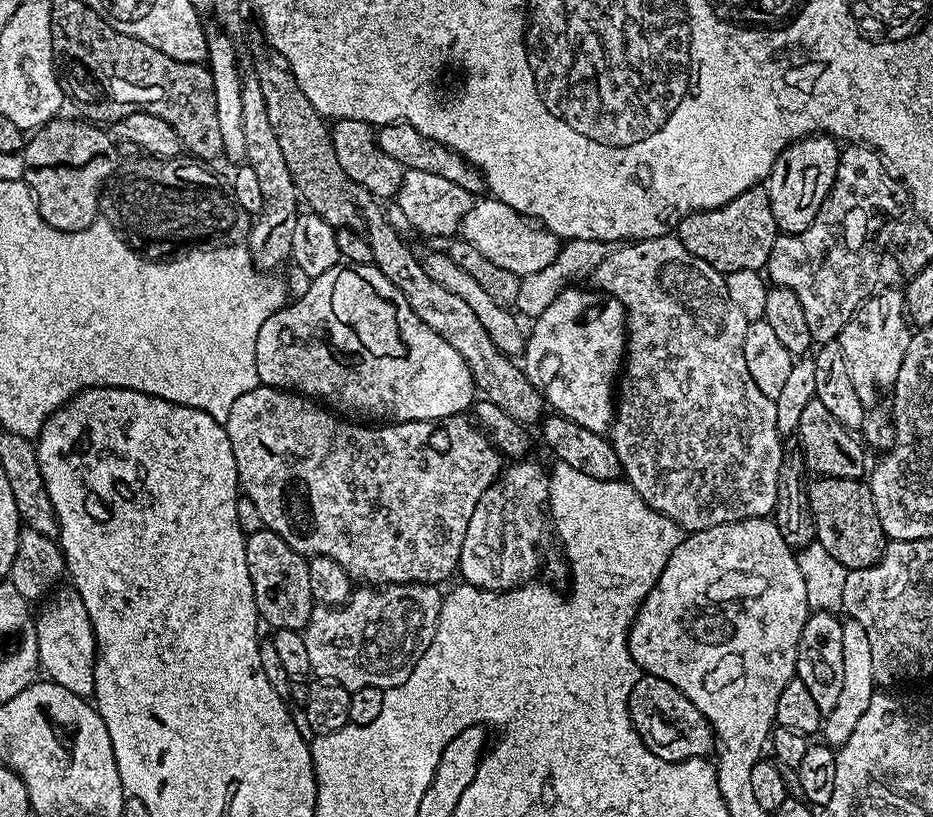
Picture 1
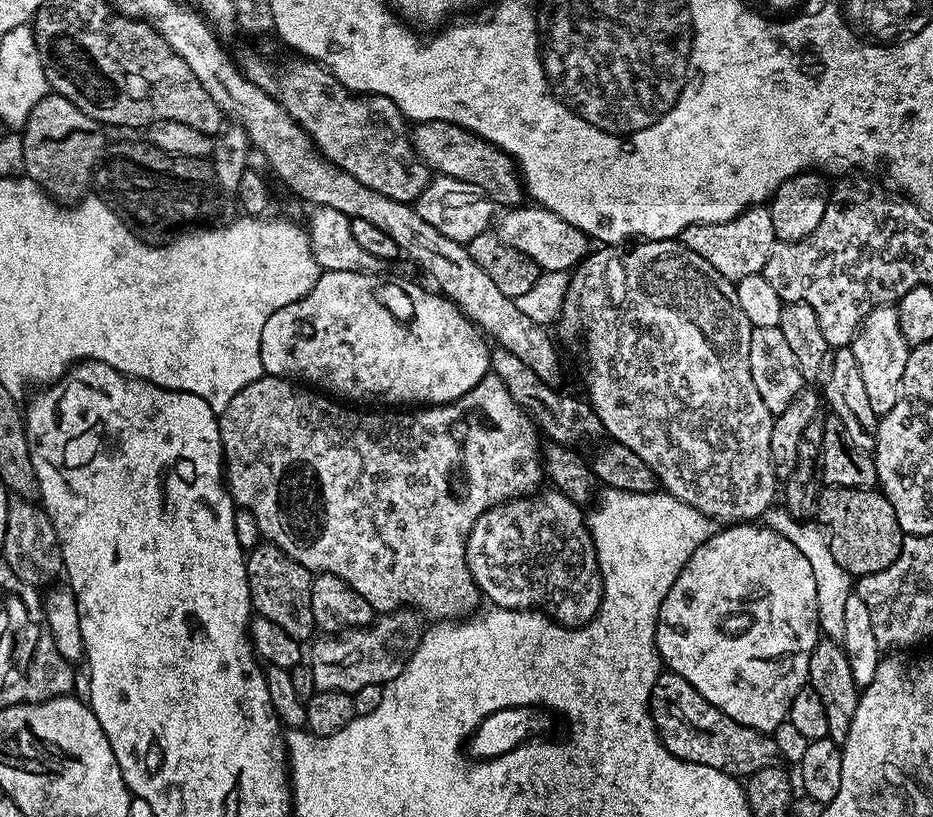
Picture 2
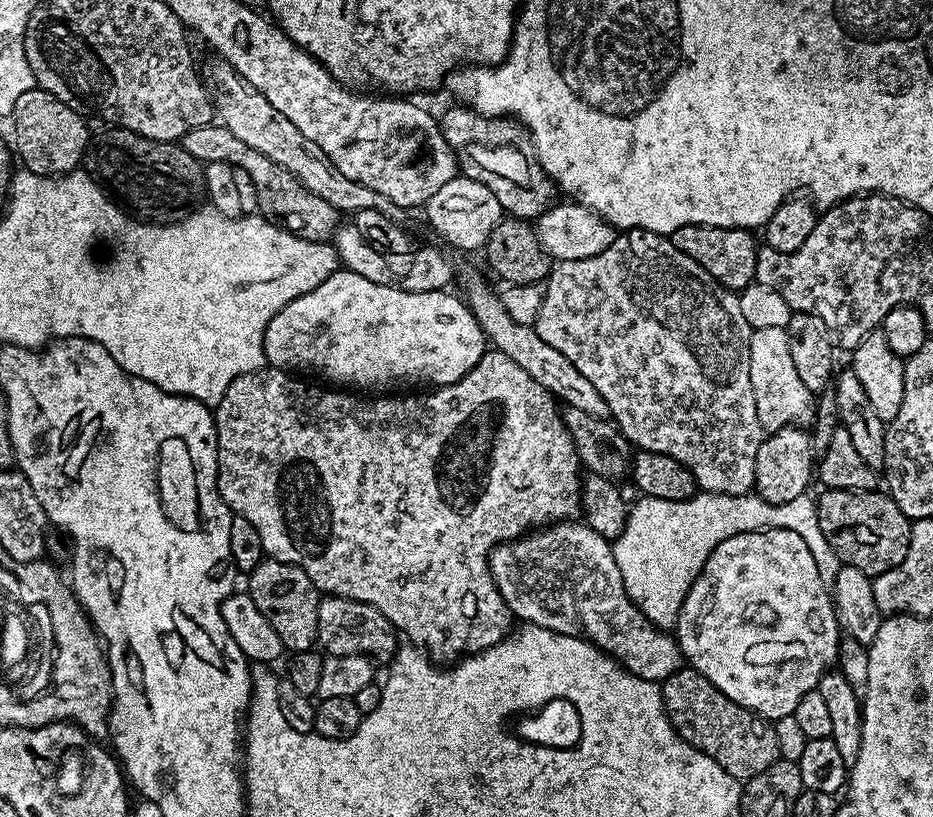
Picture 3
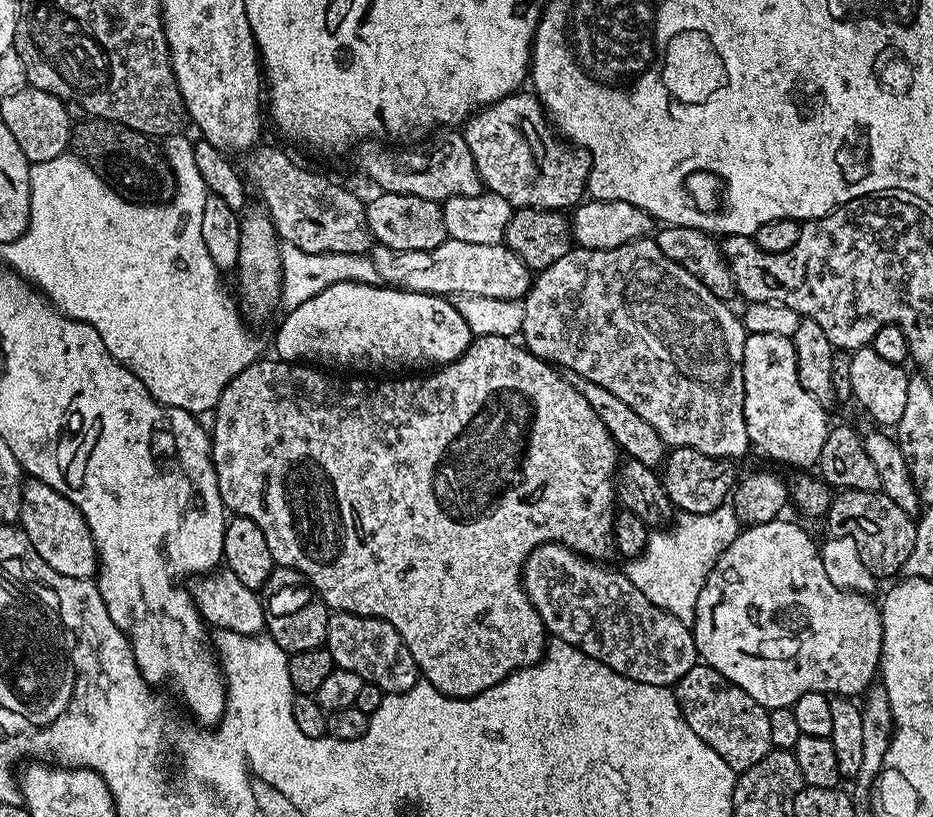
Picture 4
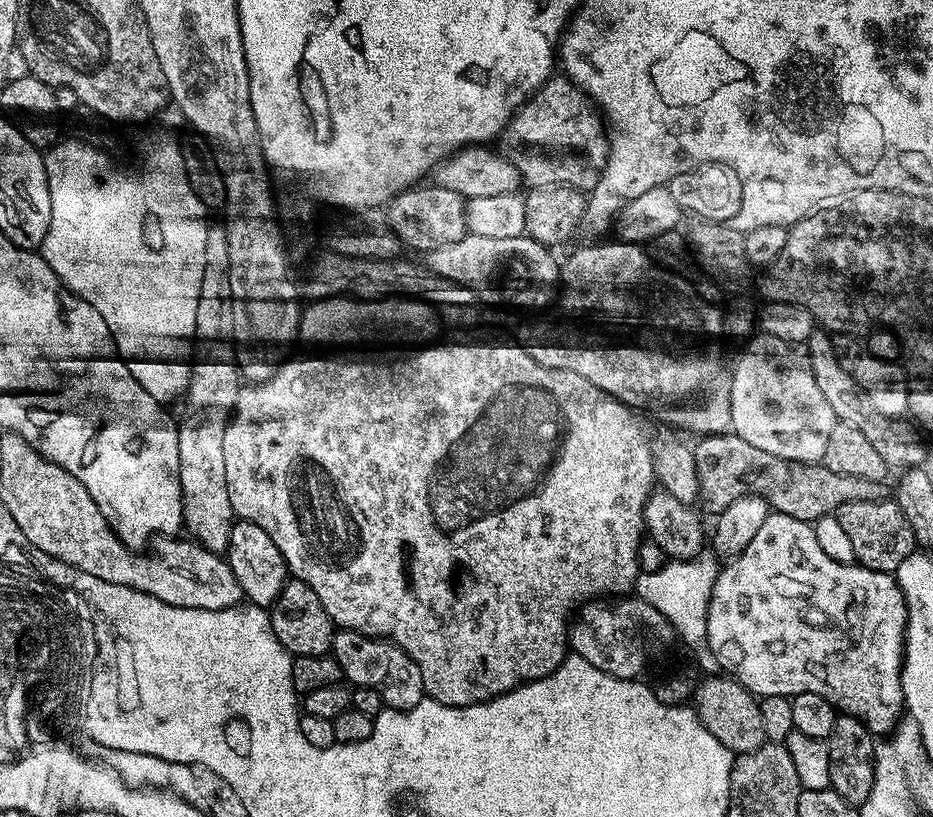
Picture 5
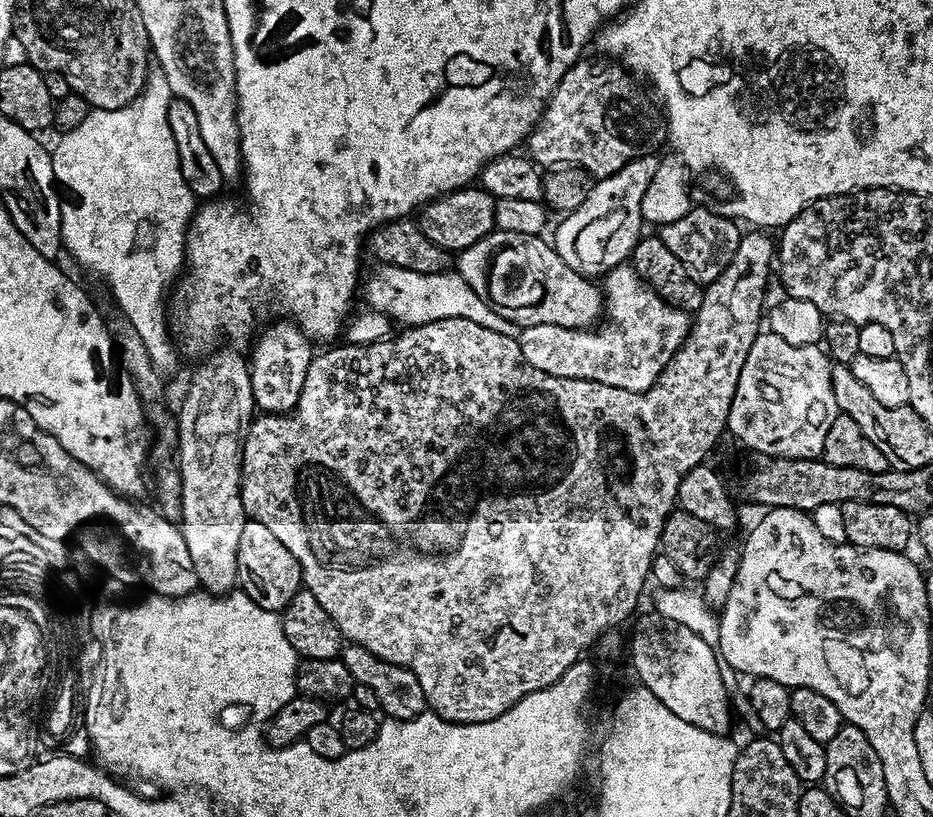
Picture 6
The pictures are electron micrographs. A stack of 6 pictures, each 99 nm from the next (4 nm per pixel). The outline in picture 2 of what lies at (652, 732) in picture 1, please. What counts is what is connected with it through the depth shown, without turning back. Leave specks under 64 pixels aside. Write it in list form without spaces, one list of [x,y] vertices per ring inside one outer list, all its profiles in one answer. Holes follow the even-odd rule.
[[[661,671],[652,687],[648,711],[666,750],[686,762],[710,766],[737,778],[753,776],[758,770],[775,768],[781,763],[775,735],[734,722],[718,706],[706,702],[686,678],[673,672]]]

